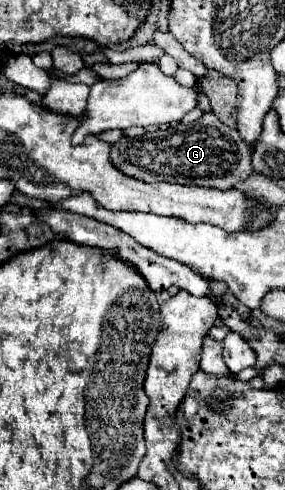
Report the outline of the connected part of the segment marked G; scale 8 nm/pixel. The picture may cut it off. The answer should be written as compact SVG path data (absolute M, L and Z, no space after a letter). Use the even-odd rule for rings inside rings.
M211 110L191 124L179 124L169 130L147 132L141 138L123 136L111 144L111 162L123 174L141 182L175 182L203 188L231 190L237 182L251 176L251 148L247 148L235 128L225 126Z

